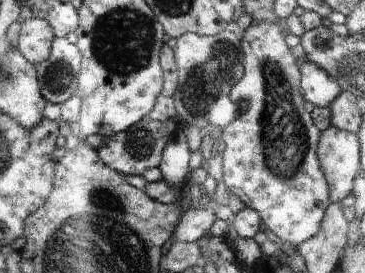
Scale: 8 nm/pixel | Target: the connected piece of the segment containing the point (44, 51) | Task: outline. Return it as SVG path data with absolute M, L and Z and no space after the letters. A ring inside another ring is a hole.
M30 19L22 23L18 49L22 51L22 55L26 55L26 59L30 59L30 63L40 65L46 63L46 59L50 59L52 55L52 39L52 27L44 19Z

